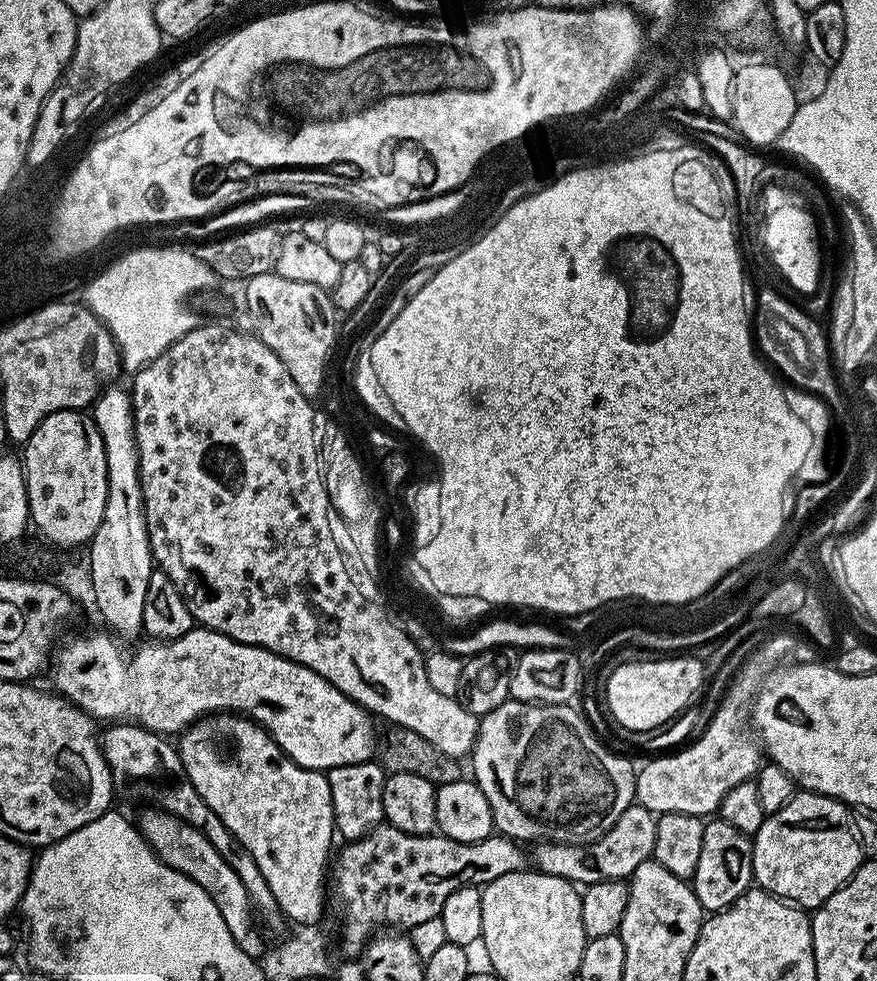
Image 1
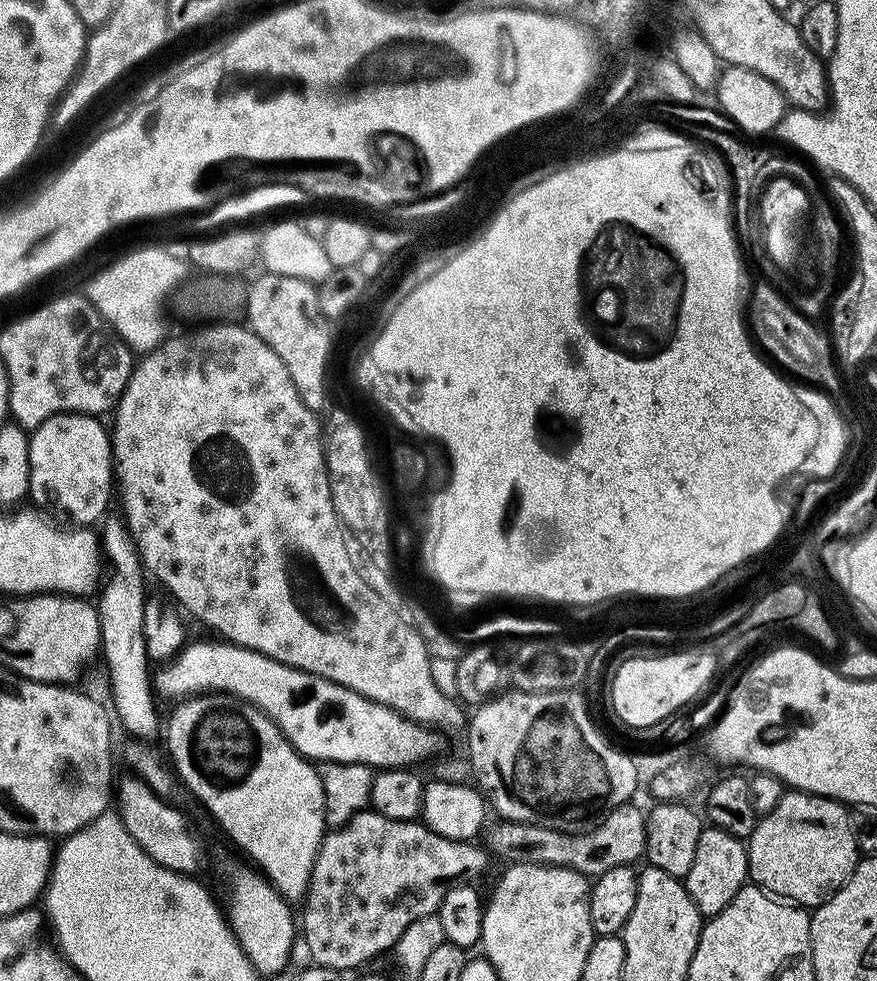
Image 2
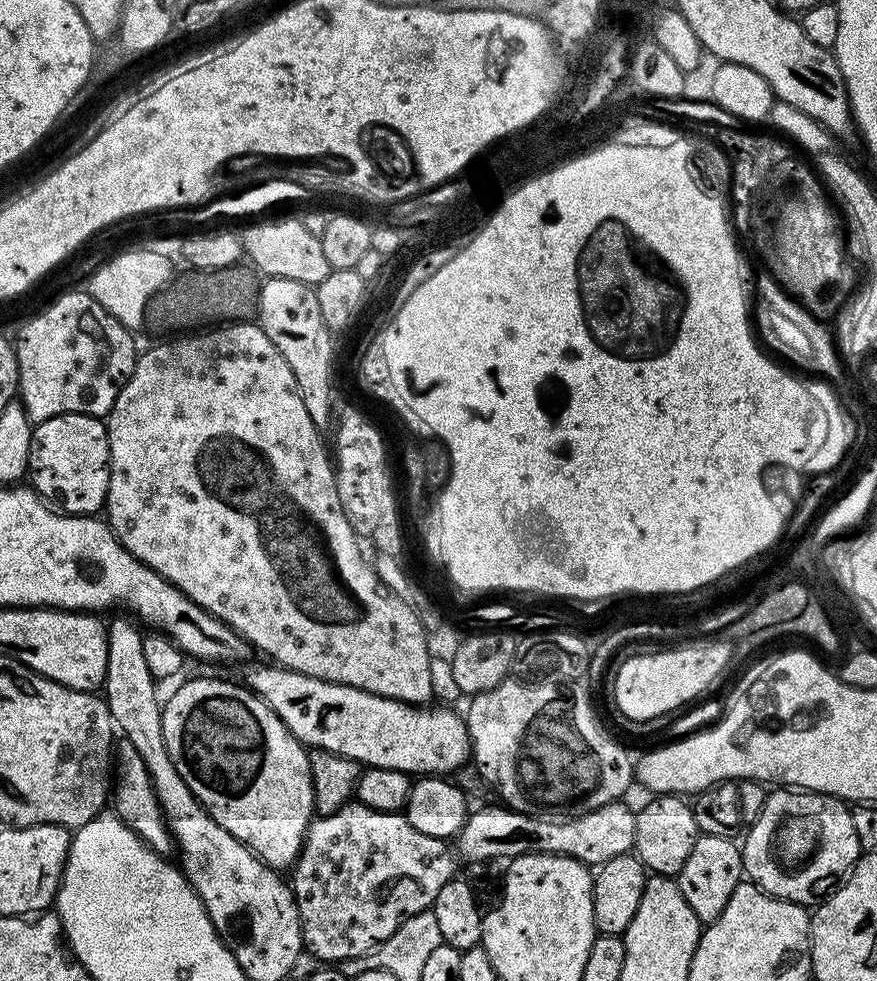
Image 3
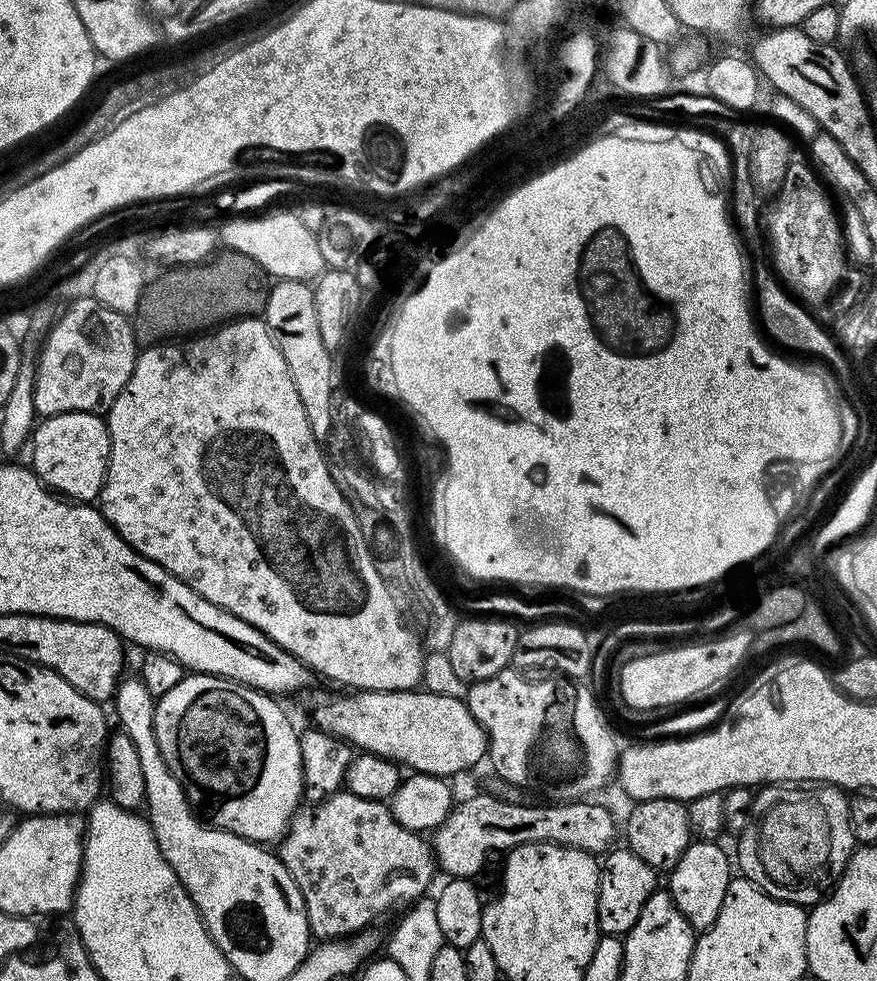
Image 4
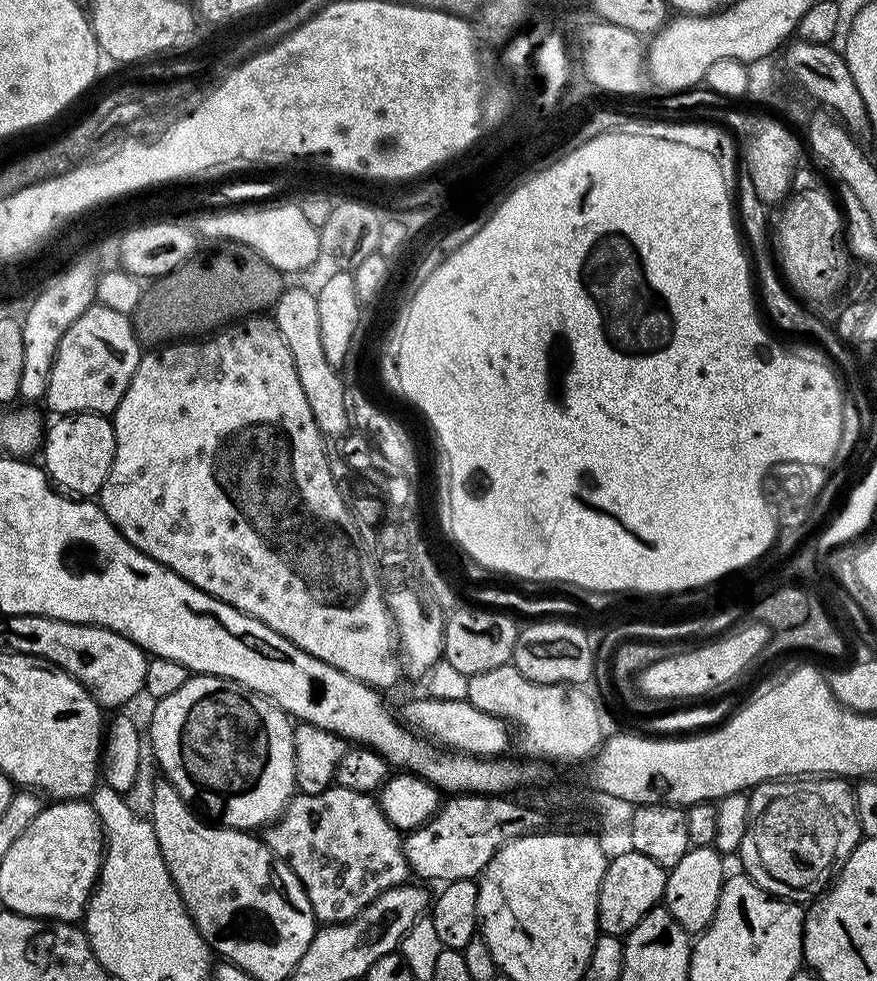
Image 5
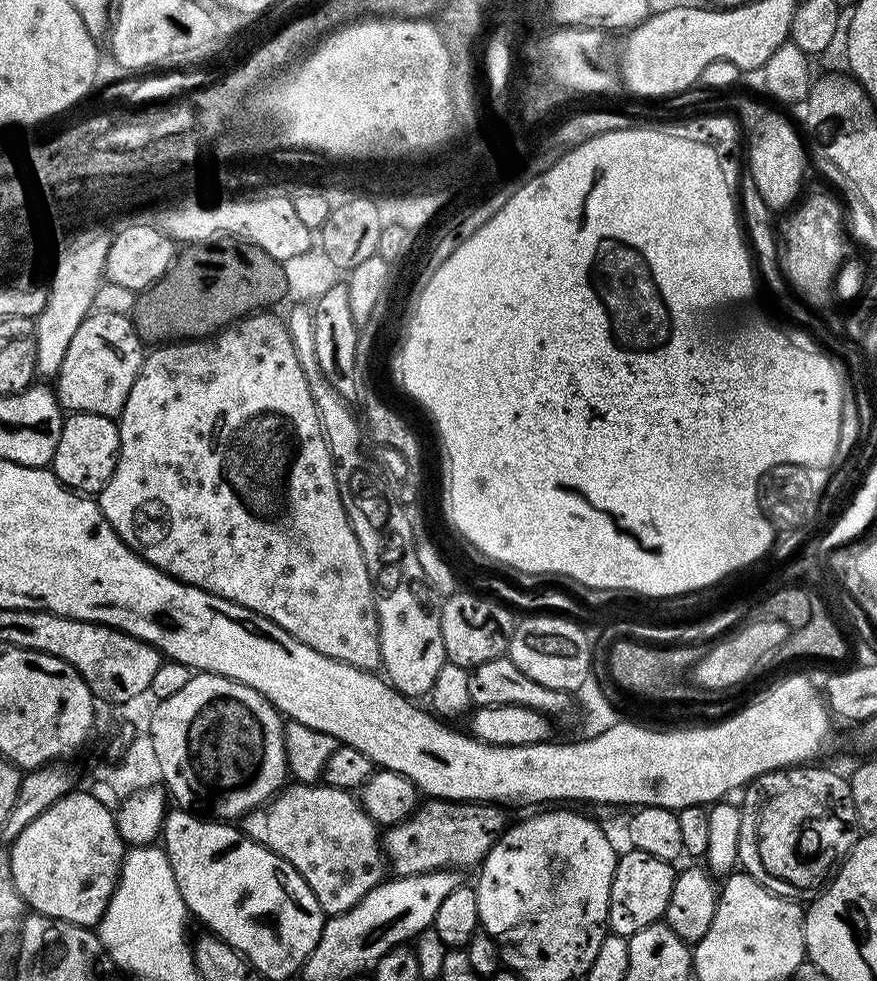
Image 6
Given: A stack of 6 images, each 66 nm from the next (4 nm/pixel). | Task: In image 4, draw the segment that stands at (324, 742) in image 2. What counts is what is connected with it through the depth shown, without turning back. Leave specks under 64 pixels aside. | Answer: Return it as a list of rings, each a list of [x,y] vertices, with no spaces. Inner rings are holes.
[[[413,690],[410,692],[362,692],[357,691],[355,694],[344,694],[348,696],[336,696],[333,700],[324,700],[316,708],[315,727],[321,732],[325,732],[330,736],[335,736],[338,740],[343,740],[346,744],[351,744],[353,749],[360,752],[373,752],[376,756],[385,756],[387,760],[395,762],[397,765],[403,766],[405,769],[411,770],[416,774],[425,776],[438,776],[441,778],[453,778],[459,772],[464,772],[467,768],[472,768],[481,759],[482,761],[488,755],[488,736],[484,733],[484,727],[474,718],[474,714],[470,714],[467,703],[461,698],[446,698],[446,694],[434,694],[427,690]]]

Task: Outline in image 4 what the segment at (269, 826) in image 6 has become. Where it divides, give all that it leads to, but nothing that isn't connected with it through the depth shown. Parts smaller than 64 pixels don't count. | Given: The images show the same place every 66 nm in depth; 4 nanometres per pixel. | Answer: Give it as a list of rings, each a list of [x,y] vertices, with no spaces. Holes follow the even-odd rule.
[[[343,790],[335,792],[334,795],[328,796],[325,800],[312,802],[307,806],[301,807],[296,815],[293,816],[292,825],[289,826],[288,833],[285,834],[283,840],[279,841],[278,855],[280,861],[286,866],[290,878],[294,878],[294,882],[306,902],[308,929],[312,931],[313,937],[320,942],[342,940],[354,936],[372,926],[375,920],[382,919],[387,912],[394,911],[399,904],[404,904],[403,906],[415,904],[417,900],[429,891],[427,888],[432,884],[432,875],[437,875],[438,872],[438,865],[431,843],[421,833],[406,830],[406,826],[402,826],[396,821],[392,809],[387,803],[371,800],[370,798],[358,798],[358,794],[350,794]]]

